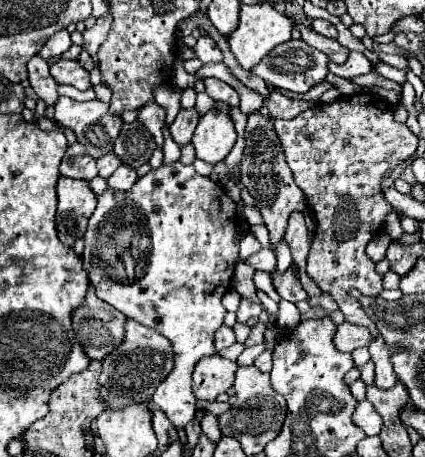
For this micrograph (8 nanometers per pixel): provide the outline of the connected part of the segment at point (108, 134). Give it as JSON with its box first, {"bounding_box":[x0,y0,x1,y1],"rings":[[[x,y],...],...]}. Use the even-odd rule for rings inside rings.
{"bounding_box":[55,97,123,159],"rings":[[[59,97],[55,105],[55,121],[61,127],[73,129],[77,143],[81,143],[93,159],[113,151],[113,143],[121,131],[123,119],[109,113],[109,105],[103,101],[73,101]]]}

